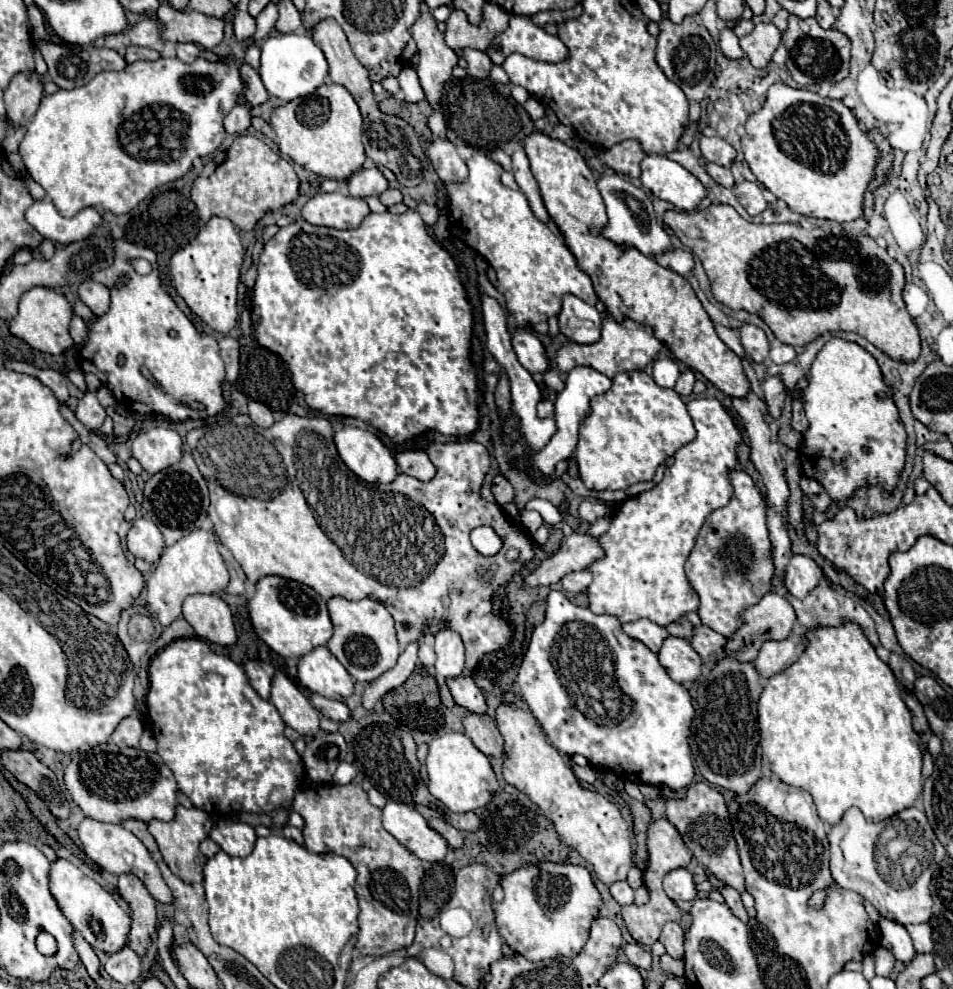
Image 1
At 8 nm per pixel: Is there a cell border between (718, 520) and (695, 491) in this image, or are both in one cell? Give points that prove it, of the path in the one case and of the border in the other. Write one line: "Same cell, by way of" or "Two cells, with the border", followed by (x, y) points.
Two cells, with the border (685, 564), (695, 546), (701, 527), (706, 523), (709, 513), (729, 504), (733, 496), (733, 484), (730, 482), (729, 473), (734, 468), (739, 467)

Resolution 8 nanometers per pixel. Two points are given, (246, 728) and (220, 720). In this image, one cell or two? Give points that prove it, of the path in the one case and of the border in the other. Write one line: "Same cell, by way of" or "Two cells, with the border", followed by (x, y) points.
Same cell, by way of (233, 728)

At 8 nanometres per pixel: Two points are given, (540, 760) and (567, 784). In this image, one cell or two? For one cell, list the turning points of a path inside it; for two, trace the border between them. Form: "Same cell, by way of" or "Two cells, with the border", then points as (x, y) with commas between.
Same cell, by way of (554, 773)

